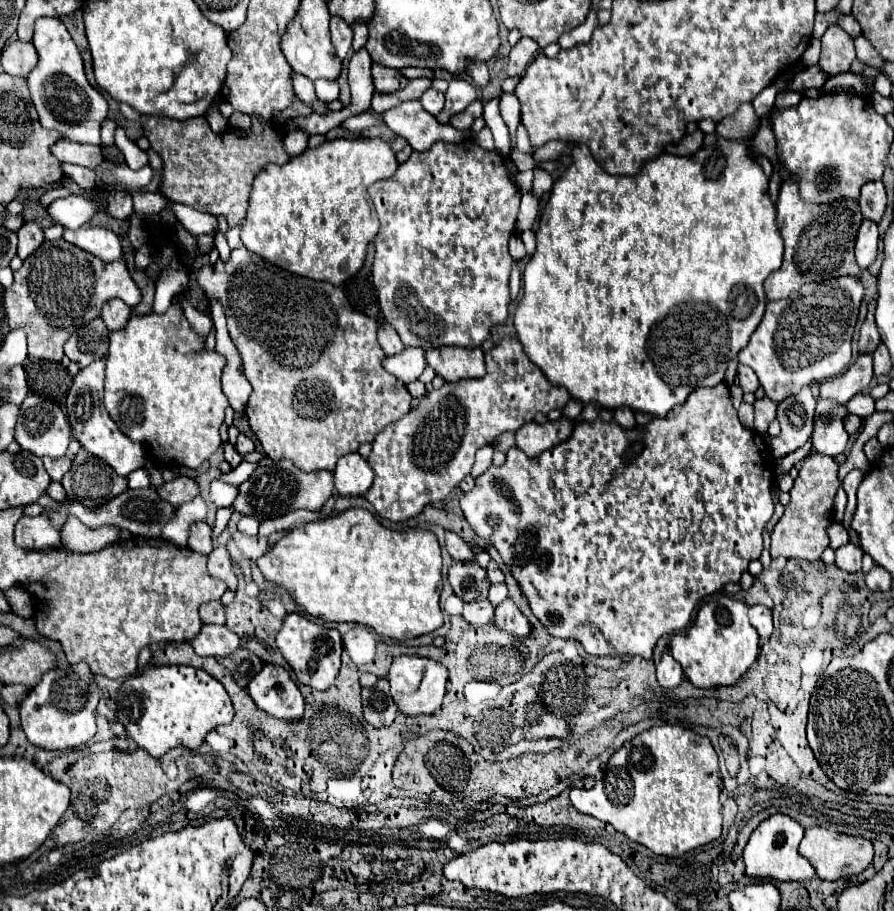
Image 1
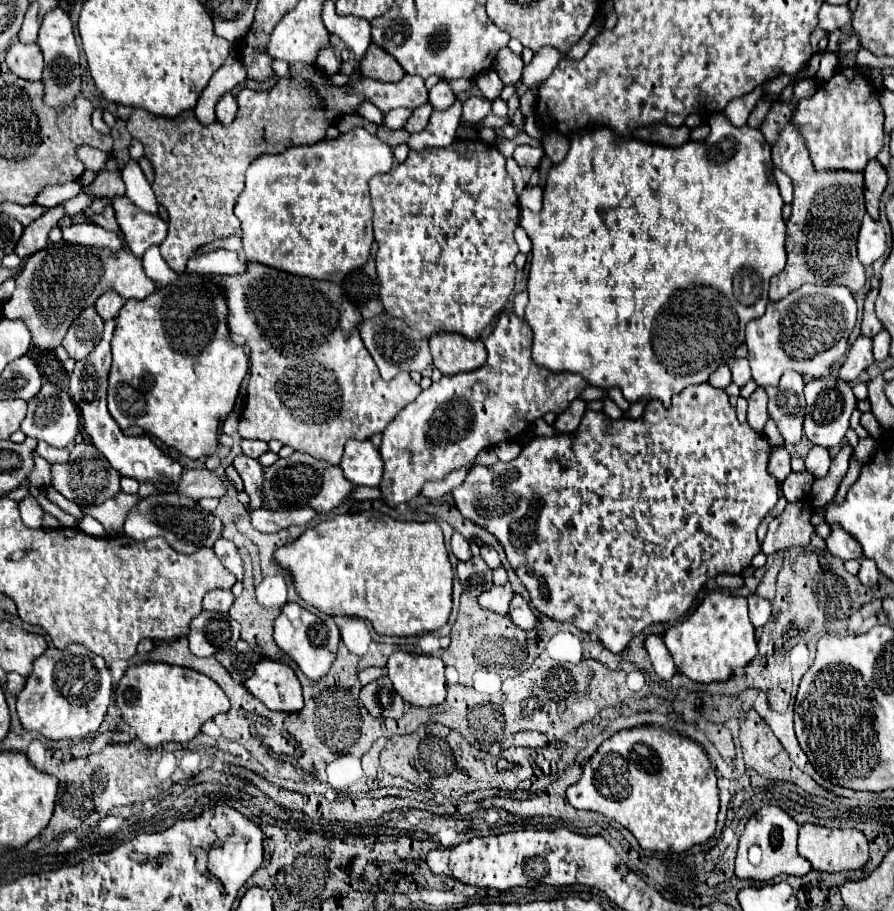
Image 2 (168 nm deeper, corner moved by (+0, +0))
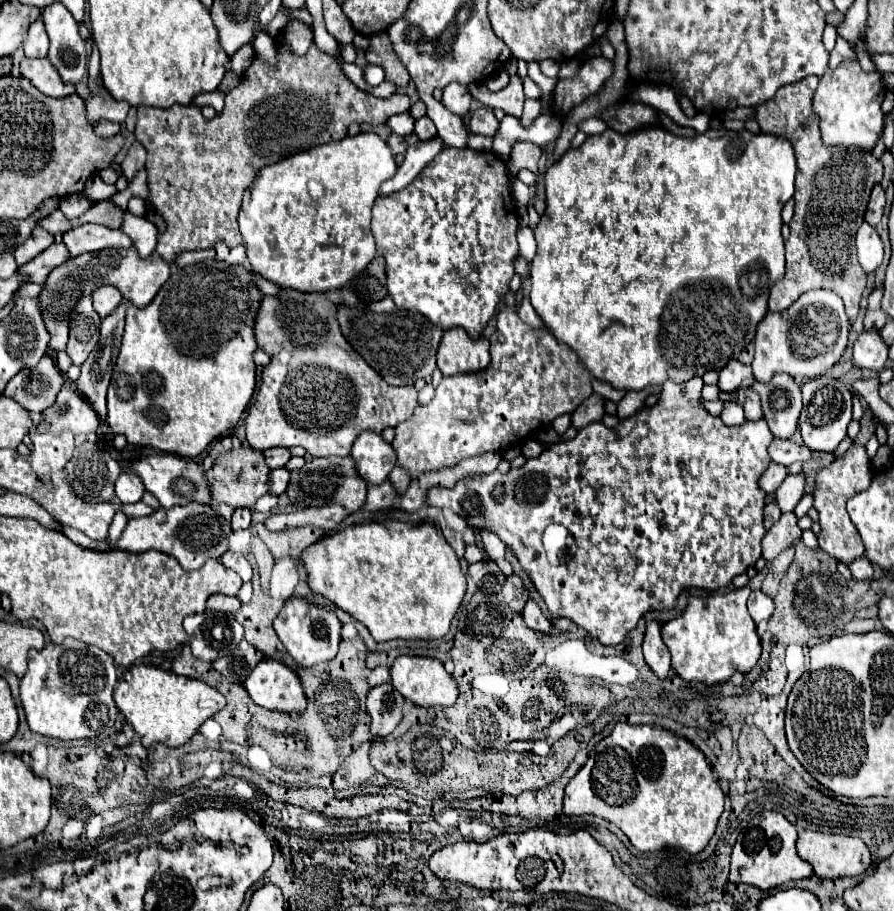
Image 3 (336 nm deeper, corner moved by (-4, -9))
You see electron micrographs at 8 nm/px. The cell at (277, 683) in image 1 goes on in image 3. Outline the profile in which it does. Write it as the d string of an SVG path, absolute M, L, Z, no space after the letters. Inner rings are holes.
M261 660L243 682L251 700L277 712L303 712L307 698L299 676L279 660Z

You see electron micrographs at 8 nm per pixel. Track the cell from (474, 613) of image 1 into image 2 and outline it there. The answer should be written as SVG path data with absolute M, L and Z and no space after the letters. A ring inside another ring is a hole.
M493 585L493 587L487 589L485 593L481 593L479 605L481 605L483 609L487 609L487 611L497 613L497 615L507 615L511 597L513 597L513 589L511 589L509 585L503 585L503 587Z

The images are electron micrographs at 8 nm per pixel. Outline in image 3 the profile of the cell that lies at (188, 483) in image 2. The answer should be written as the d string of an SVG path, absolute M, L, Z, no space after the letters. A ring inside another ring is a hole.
M237 448L237 450L219 454L213 462L213 468L207 470L205 476L209 480L215 504L225 502L233 508L243 508L243 506L251 508L261 496L265 496L269 492L269 474L271 474L271 468L265 464L263 450Z

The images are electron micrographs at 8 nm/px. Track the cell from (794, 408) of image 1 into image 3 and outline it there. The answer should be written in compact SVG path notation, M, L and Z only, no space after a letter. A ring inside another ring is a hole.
M775 374L769 382L755 382L761 396L763 420L777 438L791 438L801 412L801 390L789 374Z

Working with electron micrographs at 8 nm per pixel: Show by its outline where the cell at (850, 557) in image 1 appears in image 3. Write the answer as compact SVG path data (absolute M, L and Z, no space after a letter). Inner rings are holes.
M853 442L851 448L837 460L833 460L829 466L819 468L815 474L815 490L813 490L813 506L819 512L819 548L825 550L829 556L841 560L841 562L851 562L855 558L861 558L865 554L865 546L861 542L861 536L857 534L857 528L853 526L845 504L847 500L865 490L873 480L873 470L871 470L871 458L867 456L867 450L863 444Z

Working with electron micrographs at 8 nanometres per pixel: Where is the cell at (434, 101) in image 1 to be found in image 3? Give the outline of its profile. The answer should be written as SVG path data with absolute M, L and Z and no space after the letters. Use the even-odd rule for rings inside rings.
M451 82L449 86L445 86L443 90L443 104L455 112L457 116L465 116L469 112L469 106L471 106L471 92L467 90L467 86L461 86L459 82Z

